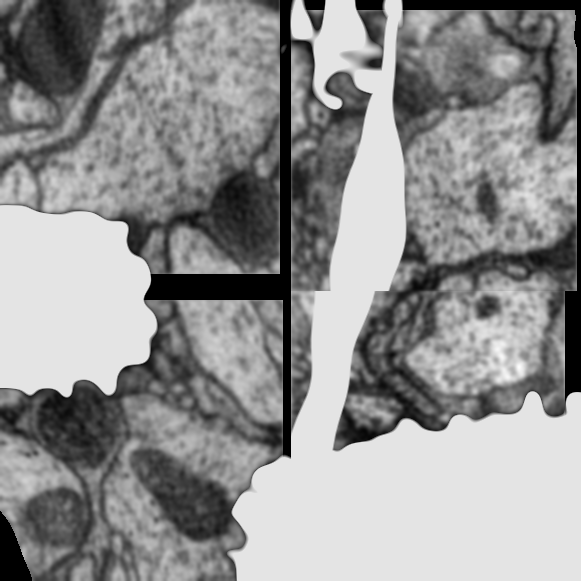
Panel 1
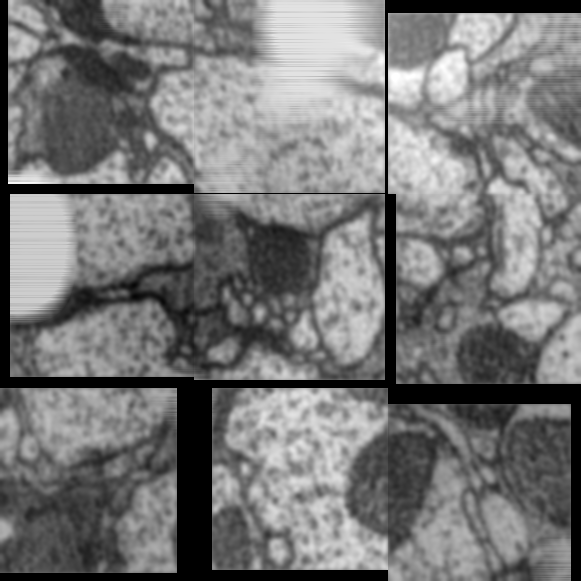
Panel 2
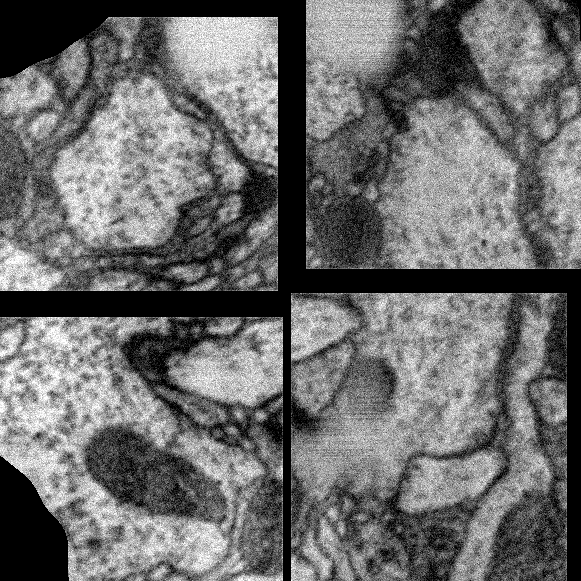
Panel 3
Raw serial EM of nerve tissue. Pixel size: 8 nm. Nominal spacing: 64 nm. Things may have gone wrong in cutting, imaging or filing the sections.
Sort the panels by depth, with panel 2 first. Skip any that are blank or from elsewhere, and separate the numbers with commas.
2, 3, 1

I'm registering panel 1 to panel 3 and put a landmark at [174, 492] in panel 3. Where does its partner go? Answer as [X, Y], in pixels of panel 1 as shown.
[173, 491]

